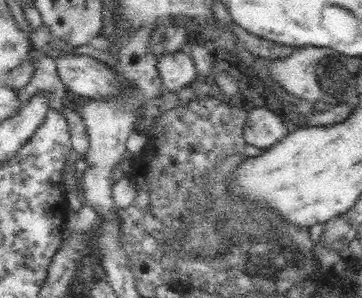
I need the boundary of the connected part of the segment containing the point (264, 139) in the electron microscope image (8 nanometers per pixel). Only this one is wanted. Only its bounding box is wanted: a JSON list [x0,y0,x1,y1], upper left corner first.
[243,104,289,150]

